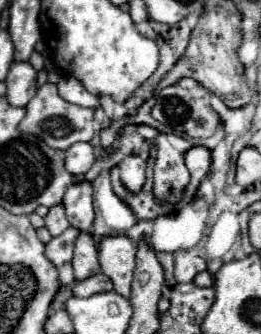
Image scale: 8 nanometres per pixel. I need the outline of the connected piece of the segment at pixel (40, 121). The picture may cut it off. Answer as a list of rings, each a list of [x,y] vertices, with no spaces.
[[[45,83],[37,89],[37,95],[27,103],[27,115],[21,121],[21,131],[39,135],[49,147],[55,149],[69,149],[77,141],[89,141],[95,135],[95,119],[93,119],[93,109],[71,105],[63,101],[57,93],[57,85]]]

